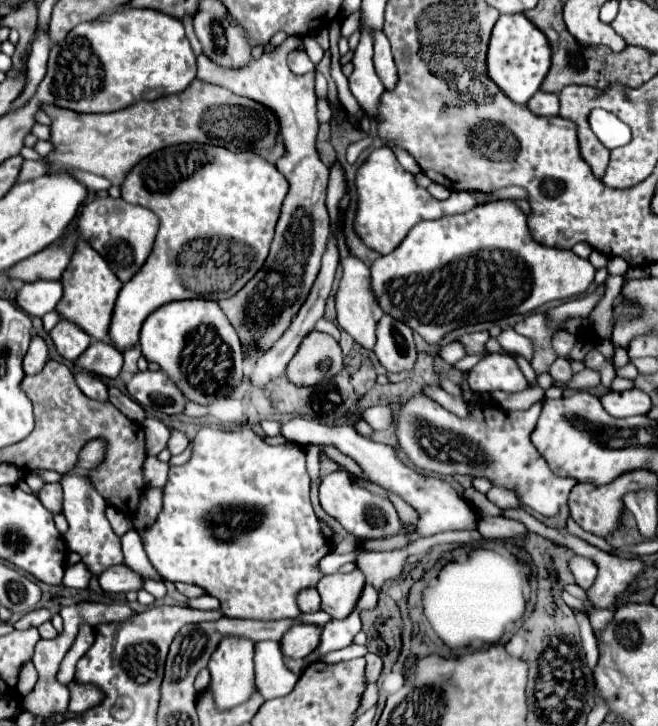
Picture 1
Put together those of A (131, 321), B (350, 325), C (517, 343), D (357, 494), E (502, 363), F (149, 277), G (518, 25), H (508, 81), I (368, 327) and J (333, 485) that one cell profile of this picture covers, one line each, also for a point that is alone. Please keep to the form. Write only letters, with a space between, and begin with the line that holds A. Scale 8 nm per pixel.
A F
B I
C
D J
E
G H

